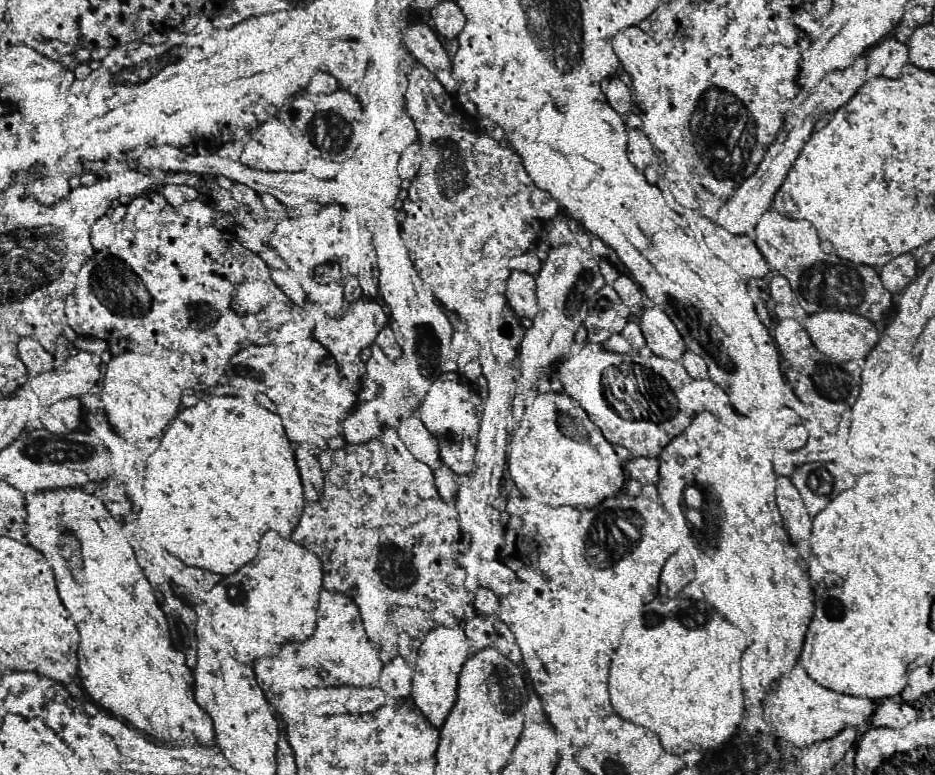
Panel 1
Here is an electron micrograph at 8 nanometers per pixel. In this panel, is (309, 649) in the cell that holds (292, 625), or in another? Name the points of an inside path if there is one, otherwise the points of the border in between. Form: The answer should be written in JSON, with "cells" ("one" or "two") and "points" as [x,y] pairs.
{"cells":"two","points":[[252,663],[262,656],[275,654],[283,645],[290,642],[303,642],[310,638],[311,635],[314,635],[319,618],[319,599],[325,589]]}

